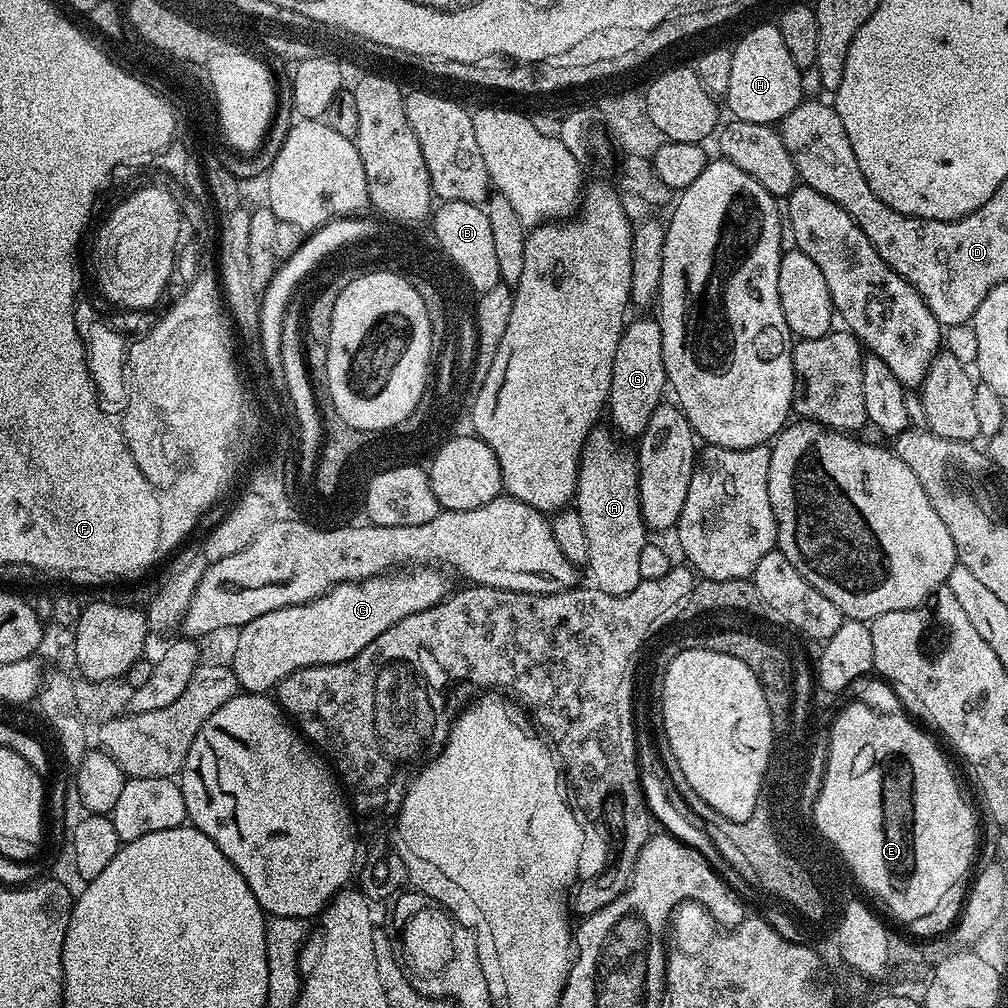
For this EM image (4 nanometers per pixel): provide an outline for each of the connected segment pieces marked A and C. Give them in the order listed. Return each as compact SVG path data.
M605 428L593 430L580 452L574 509L581 516L589 542L586 570L592 575L591 583L611 596L625 596L640 585L638 561L646 542L646 529L640 509L635 455L628 453L619 444L621 441Z
M416 566L411 570L396 570L383 576L372 576L369 580L351 580L345 584L336 584L328 592L322 593L305 604L286 606L254 618L254 622L244 625L235 633L236 649L232 652L230 667L241 689L245 692L268 694L275 689L281 680L294 674L299 668L309 668L319 664L337 664L354 658L378 634L386 634L394 622L402 622L410 614L418 614L434 606L449 595L448 580L445 573L436 566Z

